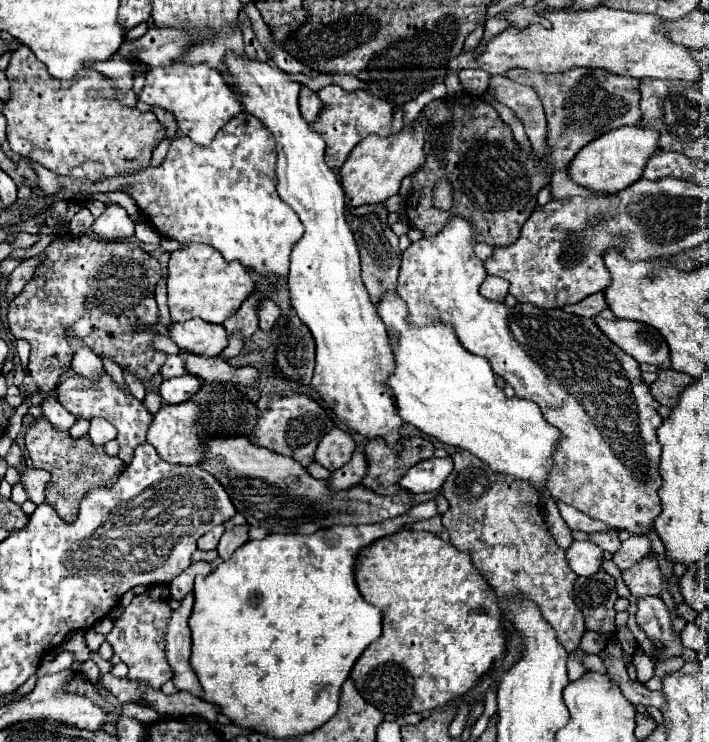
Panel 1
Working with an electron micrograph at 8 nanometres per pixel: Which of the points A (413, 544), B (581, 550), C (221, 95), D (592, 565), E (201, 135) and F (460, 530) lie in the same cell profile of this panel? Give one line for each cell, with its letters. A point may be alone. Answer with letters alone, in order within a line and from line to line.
A
B D
C E
F

